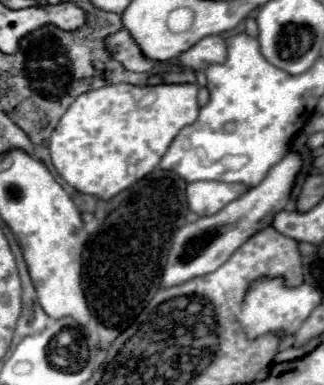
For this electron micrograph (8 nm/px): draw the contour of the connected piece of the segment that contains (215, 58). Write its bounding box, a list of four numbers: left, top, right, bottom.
[177,36,227,70]

